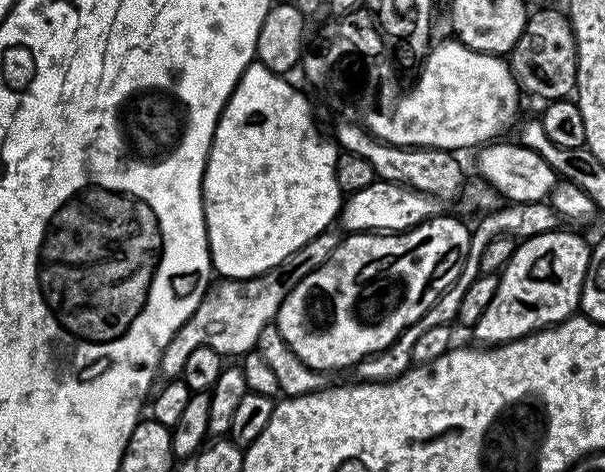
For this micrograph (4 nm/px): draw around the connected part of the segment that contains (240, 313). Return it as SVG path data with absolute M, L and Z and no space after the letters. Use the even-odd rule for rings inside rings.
M328 229L293 253L281 270L269 271L258 279L223 279L219 284L216 282L204 294L189 321L185 321L185 325L181 325L179 332L171 338L170 354L184 360L198 347L208 347L224 357L254 352L261 333L278 316L279 306L288 288L295 287L306 275L322 265L338 249L340 242L341 235L335 229Z

